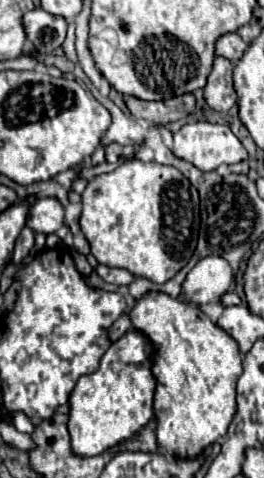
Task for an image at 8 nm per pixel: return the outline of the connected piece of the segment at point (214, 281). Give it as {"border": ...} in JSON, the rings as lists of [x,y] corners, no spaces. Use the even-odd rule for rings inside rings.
{"border":[[[206,256],[190,270],[182,284],[181,297],[200,308],[202,304],[220,300],[220,296],[230,288],[232,278],[232,268],[222,260],[222,256]]]}

